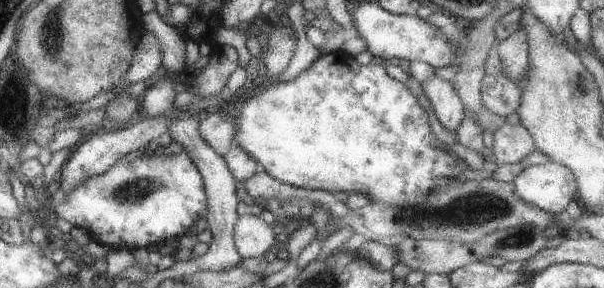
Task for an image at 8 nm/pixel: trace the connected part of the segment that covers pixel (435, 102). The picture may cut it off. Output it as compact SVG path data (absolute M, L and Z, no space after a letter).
M436 75L422 81L420 87L431 104L438 123L448 133L456 133L458 124L465 113L460 99L456 95L456 89L450 85L449 81L440 79Z

